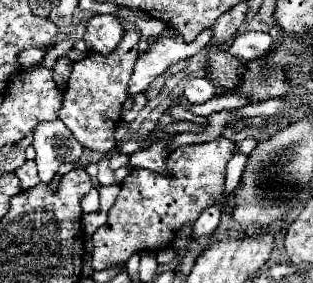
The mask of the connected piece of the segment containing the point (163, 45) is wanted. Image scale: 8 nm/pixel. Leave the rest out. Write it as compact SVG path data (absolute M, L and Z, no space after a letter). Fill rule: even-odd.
M165 29L157 37L155 45L139 55L129 79L129 95L145 91L165 69L183 59L189 59L189 55L195 55L195 43L185 43L181 35L173 35L171 29Z

